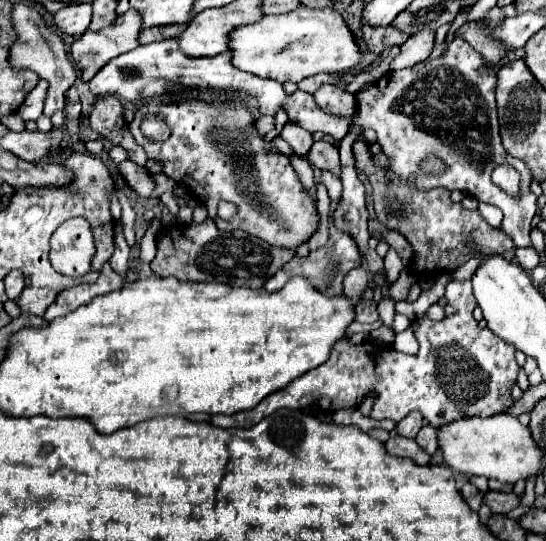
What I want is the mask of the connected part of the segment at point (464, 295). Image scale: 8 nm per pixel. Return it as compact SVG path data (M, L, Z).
M466 280L464 284L455 281L449 282L446 286L444 298L447 300L448 304L455 306L457 309L456 314L446 316L446 318L440 320L440 322L434 322L434 320L430 320L430 318L426 318L426 316L422 316L422 318L418 318L418 320L412 322L412 330L414 330L414 334L416 334L416 338L418 338L418 342L420 342L420 350L418 350L416 356L402 354L402 352L398 352L398 350L392 348L392 346L378 346L378 344L372 344L370 340L366 340L366 342L360 344L360 346L352 346L352 344L348 344L348 340L344 338L344 340L336 342L336 346L334 346L332 352L330 352L330 358L328 358L322 366L318 366L318 368L314 368L314 370L302 374L302 376L296 378L292 384L288 384L284 390L278 390L278 392L266 396L266 398L264 398L256 408L252 408L252 410L236 412L236 414L232 414L232 416L224 416L224 414L214 414L214 416L210 416L210 424L220 426L220 428L232 428L232 426L238 426L238 428L250 428L250 426L258 424L262 418L270 416L272 412L276 412L276 410L280 410L280 408L292 408L292 410L294 410L294 408L304 408L304 406L312 406L312 404L316 404L316 406L320 406L322 410L328 410L328 408L330 408L332 412L336 412L336 410L344 410L344 408L356 408L356 406L360 406L362 400L364 400L364 396L370 396L370 398L374 400L374 408L370 410L370 418L374 418L374 420L394 420L394 422L398 422L398 420L402 420L410 410L420 410L422 416L424 416L430 424L432 424L432 422L440 422L440 424L444 424L444 422L450 422L450 420L456 420L456 418L464 418L464 416L494 416L494 414L504 412L508 406L512 406L510 388L512 388L512 384L516 382L516 376L518 376L518 364L516 364L516 360L514 360L514 350L516 350L516 348L512 348L510 344L504 344L504 340L500 340L500 338L496 338L496 334L494 334L490 328L480 328L480 326L476 324L476 320L474 320L473 316L476 300L474 300L474 294L472 294L472 284L470 280Z

